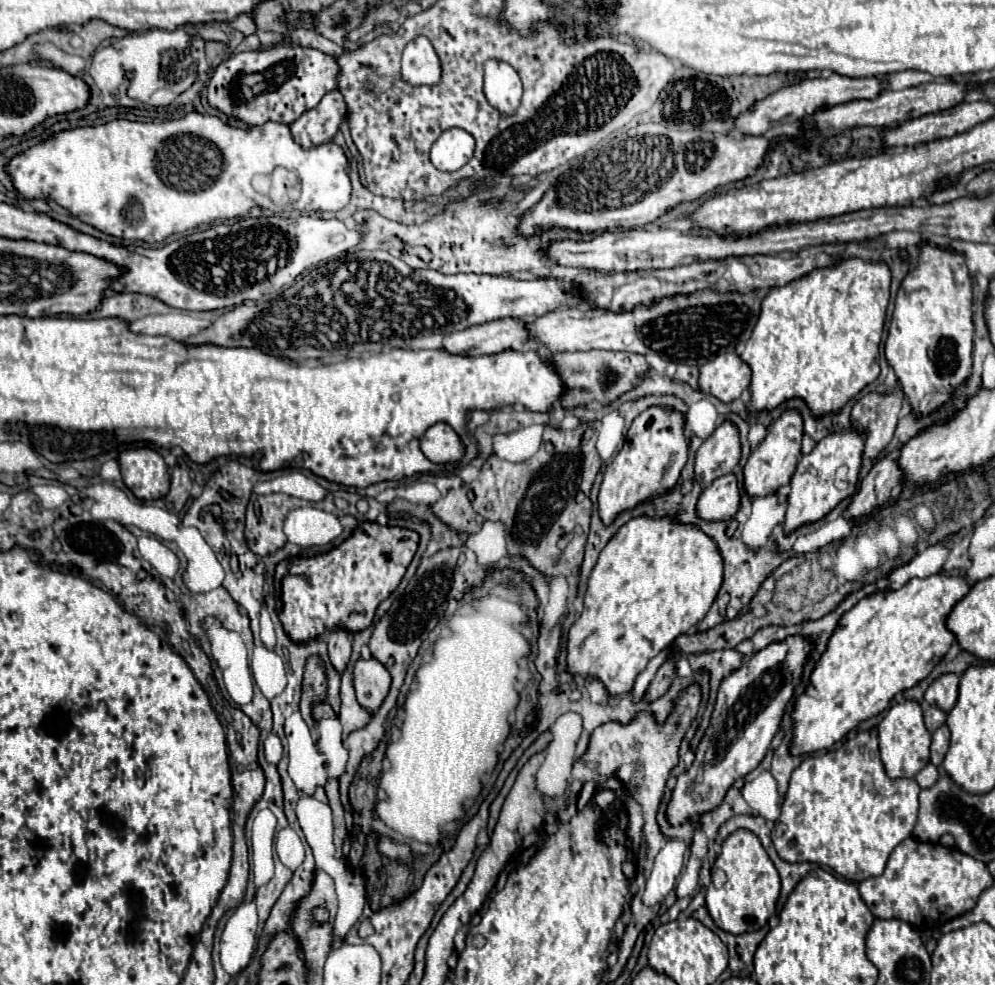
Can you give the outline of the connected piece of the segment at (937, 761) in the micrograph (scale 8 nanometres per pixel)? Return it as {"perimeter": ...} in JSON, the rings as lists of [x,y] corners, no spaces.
{"perimeter":[[[943,725],[943,727],[939,727],[939,729],[933,733],[933,743],[931,743],[931,763],[937,765],[937,767],[941,767],[947,749],[949,749],[949,729],[947,729],[947,725]]]}

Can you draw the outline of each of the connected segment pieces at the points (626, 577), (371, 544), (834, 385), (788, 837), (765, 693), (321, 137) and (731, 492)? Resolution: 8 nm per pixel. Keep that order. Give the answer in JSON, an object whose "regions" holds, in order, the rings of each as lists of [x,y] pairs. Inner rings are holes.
{"regions":[[[[647,515],[627,521],[605,545],[587,583],[585,607],[569,631],[567,669],[583,679],[597,675],[611,695],[623,695],[633,687],[637,673],[677,635],[697,625],[713,605],[723,581],[723,559],[717,543],[697,525],[679,523],[675,515],[651,519]]],[[[361,521],[341,545],[313,557],[295,555],[275,568],[276,612],[293,641],[311,641],[323,631],[345,627],[361,631],[373,623],[377,605],[397,589],[407,565],[419,547],[419,535],[411,529]]],[[[841,257],[831,267],[813,269],[809,275],[803,275],[785,287],[769,289],[761,301],[761,315],[751,339],[741,353],[753,371],[749,411],[775,409],[787,399],[801,397],[813,415],[821,417],[839,411],[865,385],[875,381],[879,375],[879,343],[889,303],[889,285],[891,271],[883,261],[873,263],[861,257]]],[[[853,731],[839,749],[807,757],[791,775],[787,797],[781,805],[781,817],[775,821],[771,839],[781,859],[789,863],[813,861],[829,865],[841,877],[861,883],[881,875],[891,851],[913,833],[919,809],[919,791],[915,779],[889,779],[879,757],[879,743],[873,731]]],[[[791,635],[785,643],[771,643],[769,647],[753,653],[739,669],[721,681],[711,725],[699,745],[695,763],[687,773],[679,775],[673,789],[667,807],[667,819],[671,825],[681,825],[691,821],[697,813],[703,815],[715,809],[725,797],[725,791],[761,763],[781,727],[785,707],[793,697],[795,687],[801,683],[807,657],[809,643],[805,643],[801,635]],[[787,655],[791,655],[791,673]]],[[[329,91],[321,103],[309,111],[305,111],[293,123],[293,139],[309,149],[319,143],[331,141],[339,131],[341,119],[347,115],[347,105],[339,91]]],[[[733,473],[715,479],[699,497],[697,513],[707,521],[731,519],[741,505],[741,491]]]]}

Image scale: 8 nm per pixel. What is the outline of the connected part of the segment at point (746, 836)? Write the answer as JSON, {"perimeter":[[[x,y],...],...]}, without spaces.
{"perimeter":[[[747,829],[729,835],[721,845],[721,853],[715,861],[715,867],[723,869],[727,875],[727,881],[721,889],[707,889],[707,909],[717,927],[733,935],[761,929],[775,913],[781,883],[777,869],[757,835]]]}

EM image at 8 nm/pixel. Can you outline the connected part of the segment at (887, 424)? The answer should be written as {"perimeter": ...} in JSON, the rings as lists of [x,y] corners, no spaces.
{"perimeter":[[[893,389],[891,393],[867,393],[853,405],[851,427],[867,431],[865,457],[875,459],[891,441],[899,411],[903,405],[903,391]]]}

